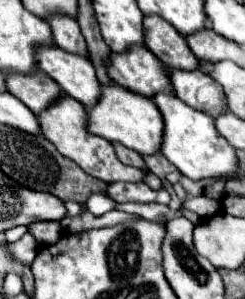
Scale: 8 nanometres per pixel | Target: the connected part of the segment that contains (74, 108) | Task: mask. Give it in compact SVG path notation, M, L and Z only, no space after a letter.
M65 95L59 103L55 103L53 107L49 107L47 111L43 111L37 119L41 125L41 131L45 133L45 137L57 147L57 151L69 159L73 159L87 175L101 179L105 183L115 183L115 181L143 181L143 171L137 167L129 167L123 165L121 161L117 161L113 147L107 139L93 135L87 131L87 123L89 123L89 115L87 109L73 97Z

